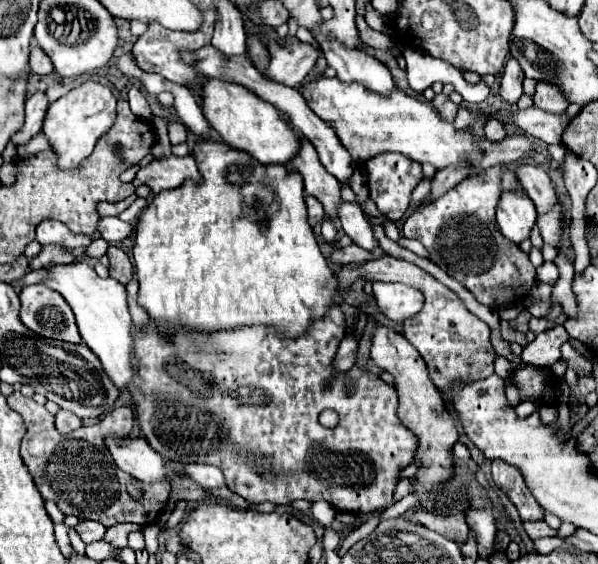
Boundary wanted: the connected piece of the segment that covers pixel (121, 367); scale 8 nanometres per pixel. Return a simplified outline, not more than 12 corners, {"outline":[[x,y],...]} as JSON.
{"outline":[[87,259],[43,285],[71,305],[85,345],[129,393],[133,321],[125,287]]}

